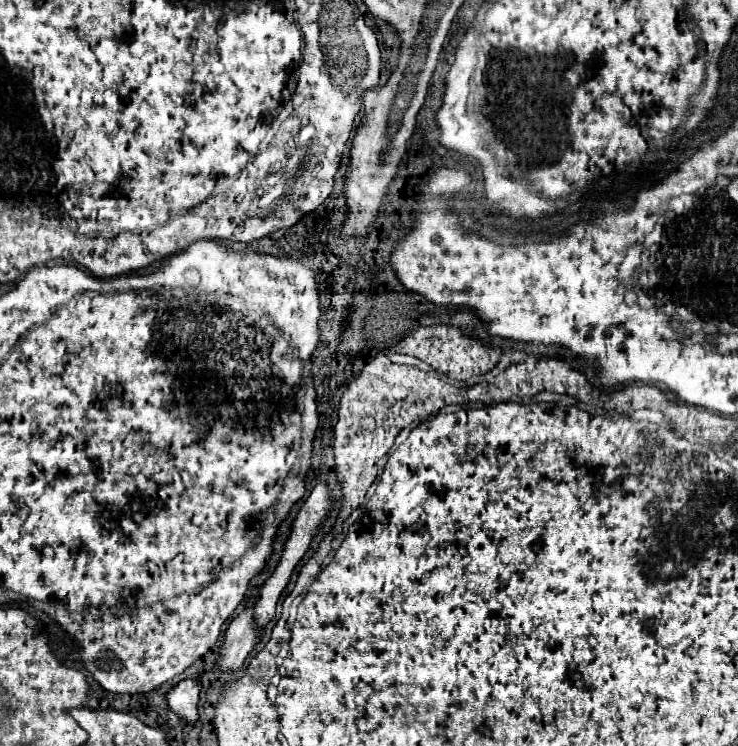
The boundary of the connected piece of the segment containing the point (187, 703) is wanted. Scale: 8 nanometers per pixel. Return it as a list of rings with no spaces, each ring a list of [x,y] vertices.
[[[197,679],[181,681],[167,695],[169,709],[177,713],[181,719],[185,719],[189,725],[195,725],[195,721],[199,719],[197,701],[199,701],[199,681]]]

